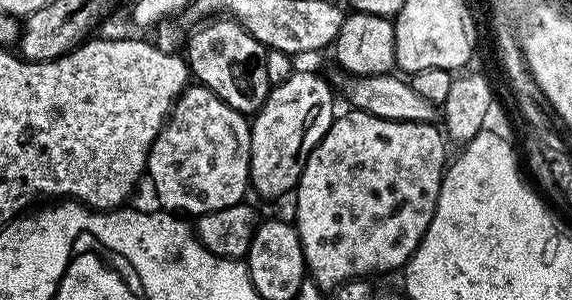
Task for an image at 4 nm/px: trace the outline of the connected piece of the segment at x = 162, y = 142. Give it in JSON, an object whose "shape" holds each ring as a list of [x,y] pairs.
{"shape":[[[200,85],[186,87],[149,150],[147,179],[161,186],[157,191],[161,202],[158,204],[170,212],[196,217],[242,202],[245,190],[248,192],[251,187],[250,126],[246,116],[231,109],[215,93]]]}

